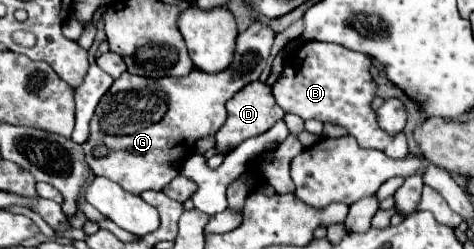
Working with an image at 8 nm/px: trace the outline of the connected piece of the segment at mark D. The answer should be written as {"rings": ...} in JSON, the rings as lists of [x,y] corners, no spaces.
{"rings":[[[253,81],[253,83],[249,83],[247,87],[243,87],[239,93],[235,93],[229,101],[227,101],[227,121],[225,121],[225,125],[217,131],[217,135],[215,135],[215,145],[217,145],[217,149],[219,149],[219,153],[221,155],[225,155],[227,151],[231,151],[231,149],[235,149],[237,145],[241,145],[245,139],[249,139],[249,137],[257,137],[257,135],[261,135],[261,133],[265,133],[265,131],[269,131],[279,119],[283,119],[283,111],[279,111],[279,107],[277,107],[277,103],[275,103],[275,99],[273,99],[273,93],[271,93],[271,89],[265,85],[265,83],[261,83],[261,81]]]}

